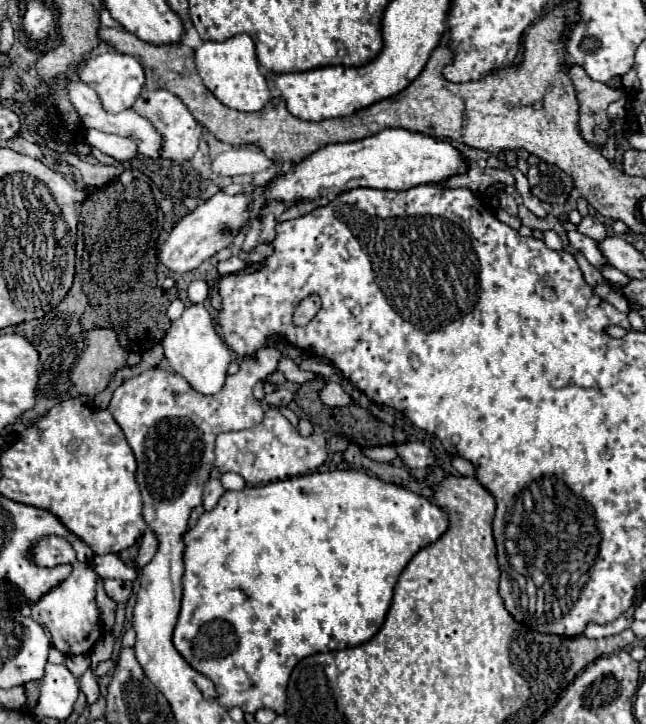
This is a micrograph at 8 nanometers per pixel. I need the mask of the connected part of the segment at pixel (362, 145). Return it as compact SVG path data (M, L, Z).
M388 128L354 142L330 144L316 150L312 156L292 166L282 174L270 190L268 202L280 198L288 206L296 198L322 198L338 196L354 188L378 188L378 190L410 190L420 184L442 184L456 174L468 170L466 158L448 142L436 140L428 134L410 132L404 128Z

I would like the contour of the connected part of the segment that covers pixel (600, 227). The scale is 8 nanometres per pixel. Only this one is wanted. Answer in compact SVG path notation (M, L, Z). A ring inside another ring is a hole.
M594 216L582 218L582 222L576 228L578 228L578 232L582 232L584 236L588 236L592 240L600 240L600 238L608 236L608 228L598 218L594 218Z

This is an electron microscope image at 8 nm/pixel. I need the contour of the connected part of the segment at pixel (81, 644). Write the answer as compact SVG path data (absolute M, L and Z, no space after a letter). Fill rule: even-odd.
M76 562L72 574L60 586L52 588L36 604L32 604L32 618L50 630L52 644L66 656L90 652L96 640L102 636L100 614L94 600L96 580L98 580L98 574L90 566Z

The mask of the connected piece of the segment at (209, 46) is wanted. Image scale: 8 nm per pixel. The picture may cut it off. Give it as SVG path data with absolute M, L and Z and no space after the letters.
M238 34L224 42L204 42L196 50L196 70L204 80L204 86L228 108L258 112L272 98L266 78L262 76L256 60L254 42L248 34Z

